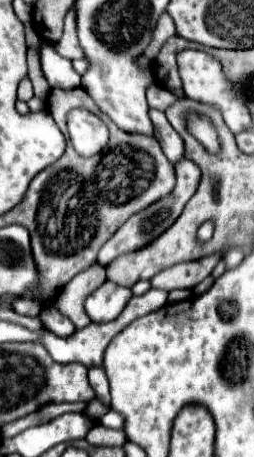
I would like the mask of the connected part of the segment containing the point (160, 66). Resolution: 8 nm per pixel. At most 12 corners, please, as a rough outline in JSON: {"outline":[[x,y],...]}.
{"outline":[[170,37],[162,47],[154,73],[164,87],[180,87],[176,55],[198,49],[182,37]]}

